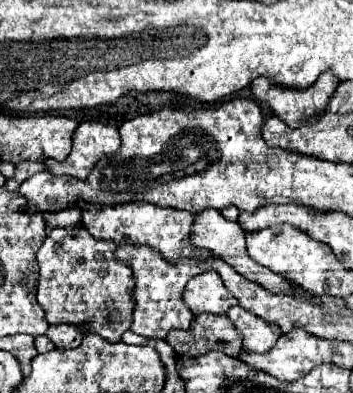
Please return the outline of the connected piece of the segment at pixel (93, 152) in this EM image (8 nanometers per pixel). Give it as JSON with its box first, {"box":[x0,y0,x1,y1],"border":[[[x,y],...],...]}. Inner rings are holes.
{"box":[45,121,119,179],"border":[[[87,121],[87,123],[81,123],[77,127],[77,131],[75,131],[73,151],[69,153],[69,157],[63,163],[59,163],[59,161],[45,161],[45,165],[47,165],[47,171],[53,173],[53,175],[69,175],[69,177],[77,177],[77,179],[87,179],[87,175],[93,171],[93,167],[97,165],[97,161],[101,157],[117,151],[117,149],[119,149],[119,133],[117,133],[117,127]]]}

